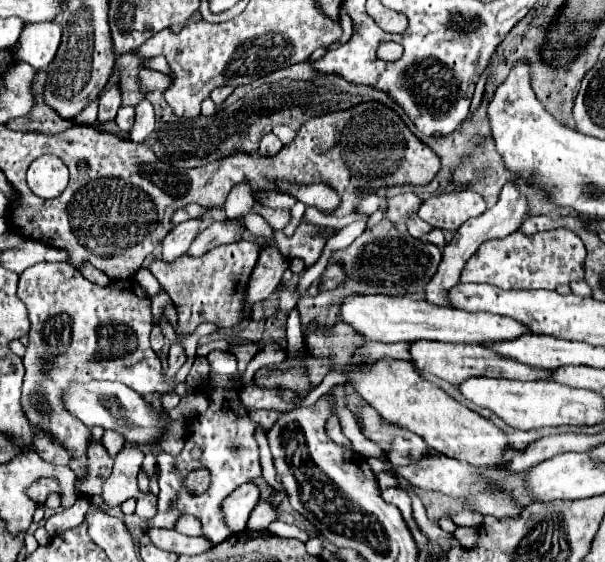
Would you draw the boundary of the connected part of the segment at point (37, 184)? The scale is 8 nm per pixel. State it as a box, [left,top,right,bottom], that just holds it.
[28,156,68,198]

